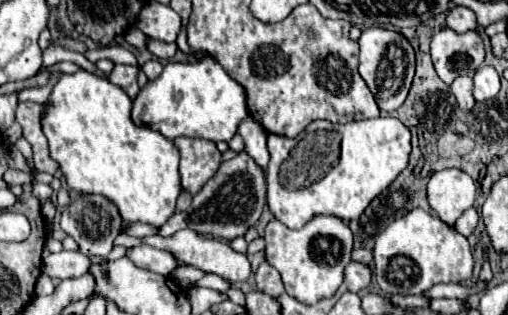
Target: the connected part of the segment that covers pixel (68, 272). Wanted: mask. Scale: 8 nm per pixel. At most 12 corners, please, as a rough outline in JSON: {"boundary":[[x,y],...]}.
{"boundary":[[59,251],[43,259],[43,273],[67,279],[89,271],[79,251]]}

